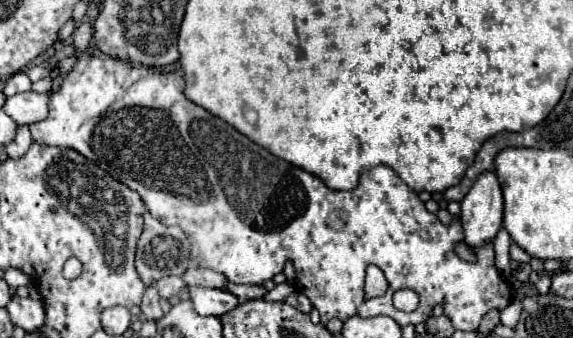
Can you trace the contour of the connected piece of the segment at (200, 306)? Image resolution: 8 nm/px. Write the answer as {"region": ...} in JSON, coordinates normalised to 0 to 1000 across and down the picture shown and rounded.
{"region":[[[330,846],[330,876],[333,876],[340,923],[351,935],[386,935],[417,899],[414,876],[400,870],[396,858],[379,858],[379,852]]]}

